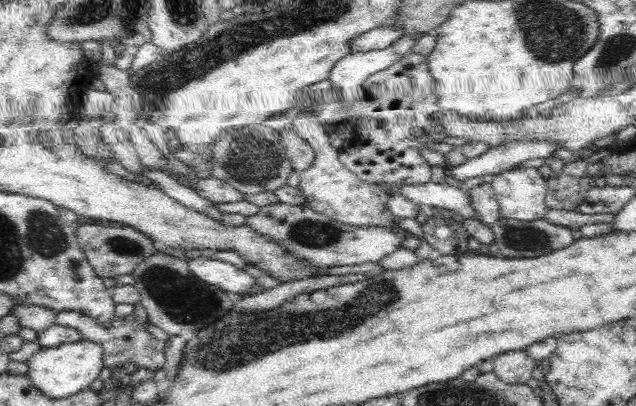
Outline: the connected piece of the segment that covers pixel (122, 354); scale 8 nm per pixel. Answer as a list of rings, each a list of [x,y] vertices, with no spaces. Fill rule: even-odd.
[[[63,310],[56,312],[55,324],[77,329],[79,333],[82,333],[83,340],[101,344],[103,350],[105,350],[103,352],[105,368],[117,367],[118,364],[130,366],[134,363],[135,365],[143,365],[143,367],[151,369],[153,372],[165,371],[166,355],[164,343],[155,339],[148,330],[145,330],[133,315],[117,316],[110,325],[110,328],[105,328],[88,315],[76,311]]]

